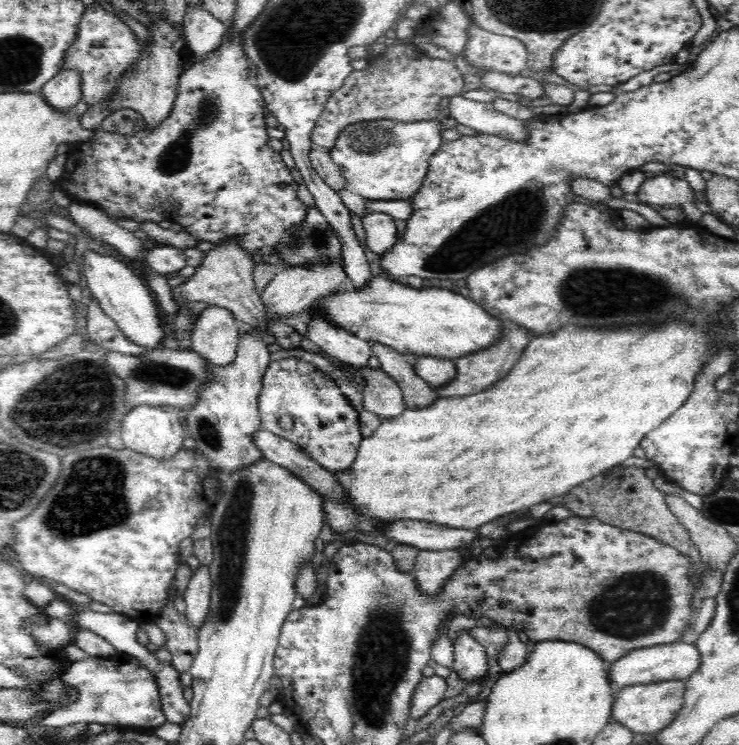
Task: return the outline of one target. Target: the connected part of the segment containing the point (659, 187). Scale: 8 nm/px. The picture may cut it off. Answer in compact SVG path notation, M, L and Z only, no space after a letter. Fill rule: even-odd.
M670 173L647 175L636 193L638 198L646 205L679 207L690 222L699 225L702 212L696 207L693 188L686 178L673 177Z

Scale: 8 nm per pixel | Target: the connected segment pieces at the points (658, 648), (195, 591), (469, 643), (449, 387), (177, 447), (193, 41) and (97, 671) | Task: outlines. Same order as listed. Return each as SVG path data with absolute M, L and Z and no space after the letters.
M682 641L670 644L655 644L653 647L635 648L621 656L618 660L608 664L609 681L614 692L632 686L632 684L648 684L665 680L680 680L690 676L699 669L701 656L695 643Z
M200 564L192 574L183 598L186 602L185 618L191 627L198 630L206 623L210 613L211 578L208 565Z
M468 629L453 640L454 664L451 666L460 677L468 683L474 682L478 677L484 676L489 669L489 658L484 645L478 643Z
M504 322L502 324L502 334L504 334L504 336L502 336L500 344L496 344L496 346L488 348L488 350L476 352L476 354L472 354L472 356L462 356L460 360L456 360L454 364L457 373L454 380L451 380L448 384L435 387L435 393L442 398L468 396L491 387L494 382L498 382L498 380L504 378L504 376L512 370L513 366L516 366L516 363L520 360L526 348L526 344L530 342L528 341L529 331L525 326L520 326L515 322Z
M148 404L132 407L121 420L118 426L120 438L124 441L125 448L132 449L138 453L152 456L156 459L165 459L174 457L175 454L182 450L184 442L184 426L181 419L178 418L173 407L152 406Z
M201 5L194 9L186 10L183 22L184 36L188 48L193 52L192 62L183 65L183 70L188 71L193 65L200 63L204 56L222 47L228 25L217 20L208 10Z
M116 651L114 654L107 656L88 657L85 659L72 662L66 672L60 676L64 684L68 684L70 688L76 688L79 693L77 701L66 706L60 707L57 711L52 711L46 717L43 717L40 726L52 726L52 728L60 728L66 724L76 724L78 722L100 723L111 728L120 729L137 729L154 728L161 726L166 722L163 713L162 703L160 700L160 691L158 691L158 683L152 671L144 667L142 663L138 663L136 657L122 652Z

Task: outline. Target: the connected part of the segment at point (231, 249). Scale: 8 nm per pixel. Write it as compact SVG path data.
M224 239L216 243L214 248L205 252L203 260L195 268L193 276L186 282L172 288L172 298L175 302L205 302L226 308L237 318L242 326L261 328L267 334L274 335L282 349L301 348L301 335L291 326L280 322L271 322L267 318L267 310L261 301L261 293L254 281L254 260L236 239Z

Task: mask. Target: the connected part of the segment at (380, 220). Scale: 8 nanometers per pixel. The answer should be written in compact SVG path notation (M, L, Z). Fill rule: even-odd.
M372 211L361 220L366 232L366 246L372 252L381 254L397 241L397 228L391 215Z

